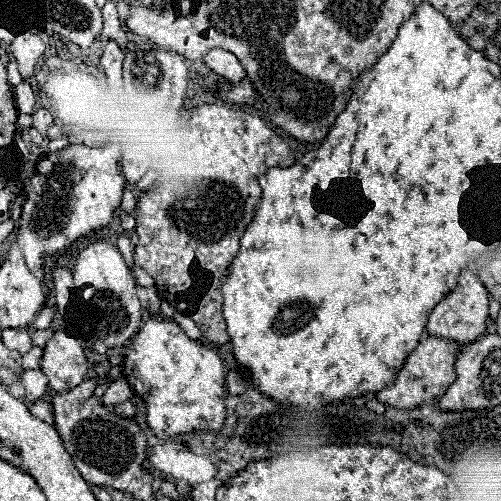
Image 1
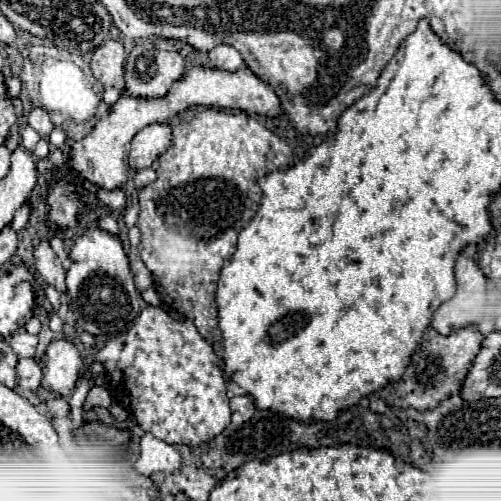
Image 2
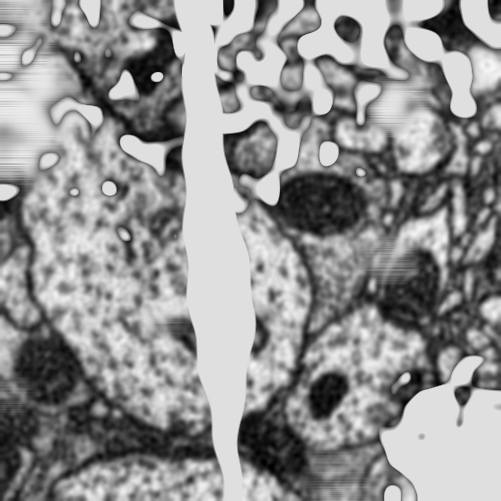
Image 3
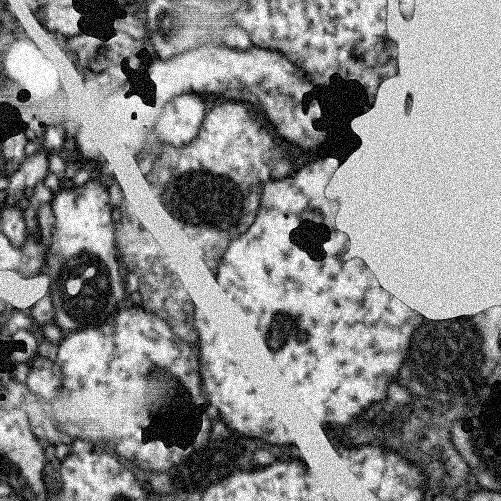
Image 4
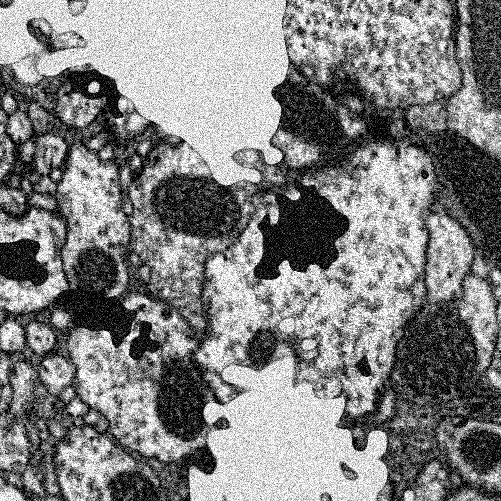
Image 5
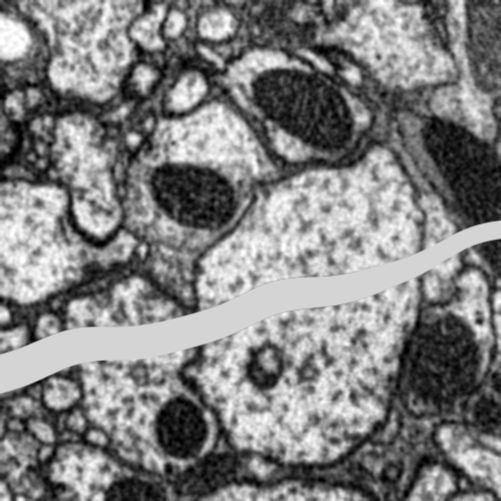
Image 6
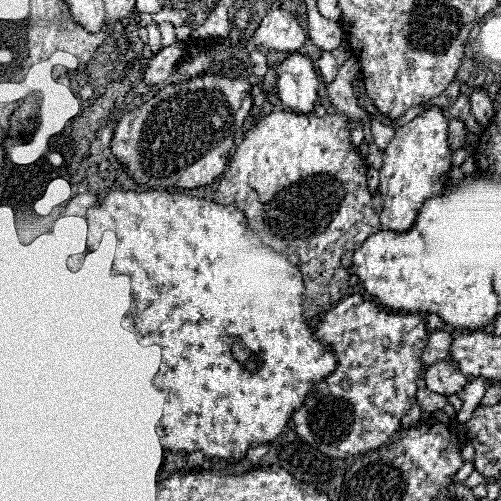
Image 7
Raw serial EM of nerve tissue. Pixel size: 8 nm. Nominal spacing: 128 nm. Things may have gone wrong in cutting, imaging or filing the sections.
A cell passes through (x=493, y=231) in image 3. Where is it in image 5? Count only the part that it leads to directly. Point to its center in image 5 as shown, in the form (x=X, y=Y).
(x=13, y=201)

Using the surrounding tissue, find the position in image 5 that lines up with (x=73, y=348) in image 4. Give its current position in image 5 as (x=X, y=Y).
(x=86, y=339)

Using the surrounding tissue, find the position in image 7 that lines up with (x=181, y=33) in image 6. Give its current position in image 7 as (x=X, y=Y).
(x=316, y=44)

